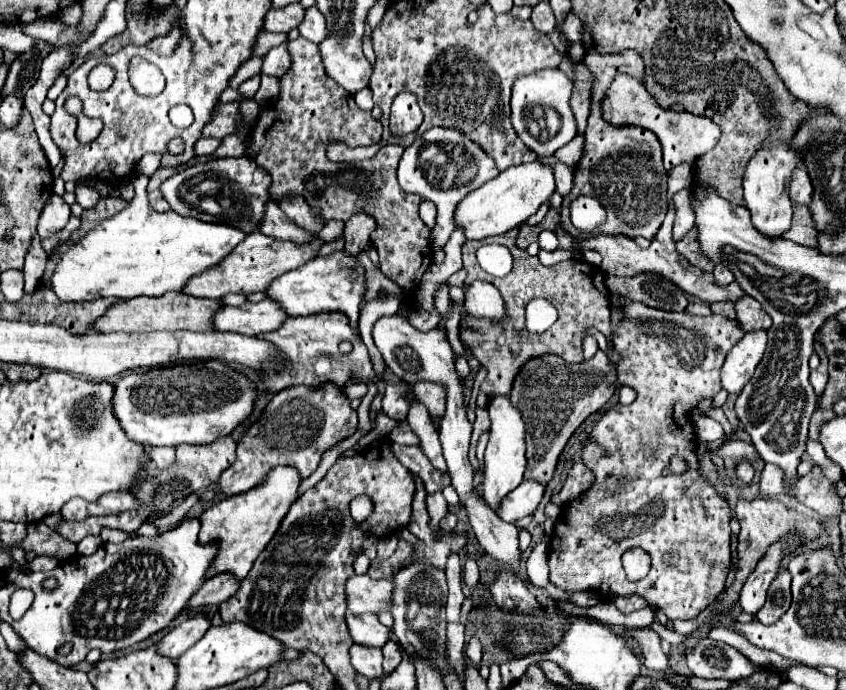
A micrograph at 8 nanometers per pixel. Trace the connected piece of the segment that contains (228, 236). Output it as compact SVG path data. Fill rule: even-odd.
M134 173L136 195L132 203L114 217L92 229L80 243L72 245L52 275L52 289L62 301L92 301L98 297L130 299L138 295L162 295L182 291L184 285L234 251L246 233L224 223L204 223L180 217L174 211L158 213L144 199L148 177Z

